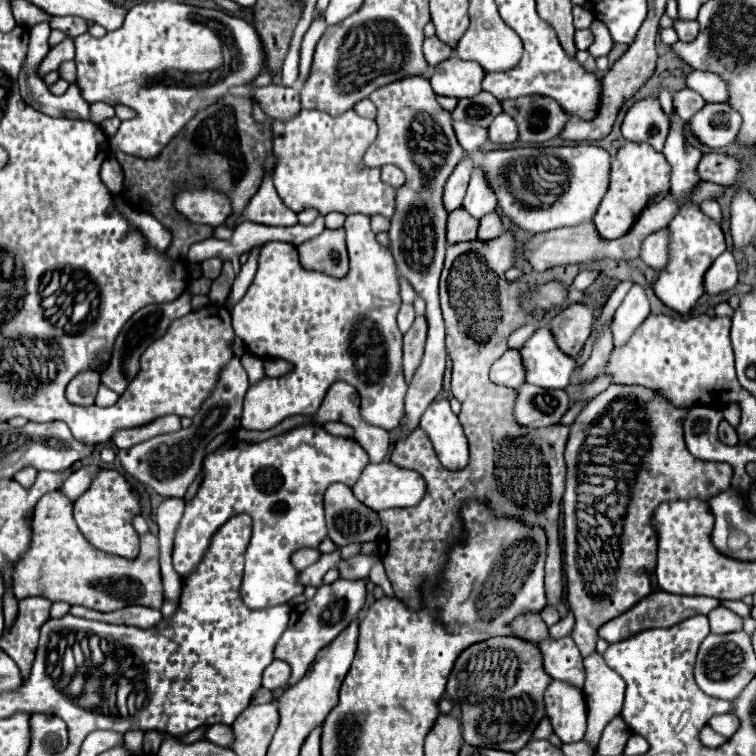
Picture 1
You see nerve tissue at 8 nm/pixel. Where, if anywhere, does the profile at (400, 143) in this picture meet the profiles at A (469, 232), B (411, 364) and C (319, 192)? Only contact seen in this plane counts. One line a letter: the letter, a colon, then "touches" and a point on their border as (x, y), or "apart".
A: touches (446, 228)
B: touches (423, 349)
C: touches (368, 148)

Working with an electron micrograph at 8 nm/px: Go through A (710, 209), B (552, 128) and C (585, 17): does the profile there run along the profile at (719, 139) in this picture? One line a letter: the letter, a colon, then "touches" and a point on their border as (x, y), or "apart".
A: apart
B: apart
C: apart

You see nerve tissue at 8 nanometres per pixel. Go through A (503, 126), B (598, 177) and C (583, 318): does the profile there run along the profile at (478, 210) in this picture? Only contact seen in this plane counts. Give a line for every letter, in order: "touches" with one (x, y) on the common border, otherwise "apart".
A: apart
B: touches (489, 182)
C: apart

